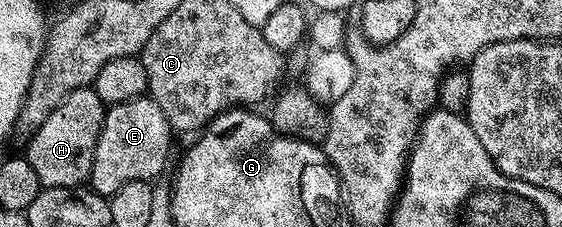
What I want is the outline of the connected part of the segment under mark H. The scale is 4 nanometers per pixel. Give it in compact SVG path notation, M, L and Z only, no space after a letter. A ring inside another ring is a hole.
M93 87L72 90L44 118L44 122L29 137L30 145L24 149L36 178L40 178L43 188L76 188L85 185L90 178L92 158L96 154L96 142L104 126L107 104L94 92Z

